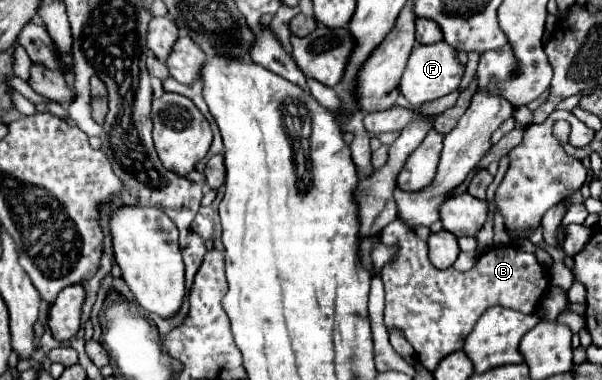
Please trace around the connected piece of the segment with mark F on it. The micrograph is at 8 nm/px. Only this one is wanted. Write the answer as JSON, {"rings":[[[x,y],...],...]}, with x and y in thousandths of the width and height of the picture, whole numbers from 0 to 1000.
{"rings":[[[736,108],[716,118],[689,118],[679,145],[676,176],[669,187],[663,239],[686,282],[699,282],[703,271],[713,271],[726,255],[756,239],[762,229],[766,203],[769,203],[769,171],[762,171],[762,161],[756,155],[756,134],[749,118]]]}

